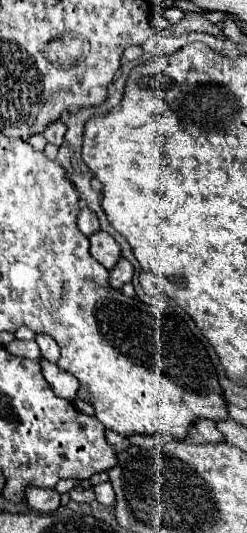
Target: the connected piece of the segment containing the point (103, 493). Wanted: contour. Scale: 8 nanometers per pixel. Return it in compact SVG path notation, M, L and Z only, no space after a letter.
M109 482L97 484L93 490L95 490L95 496L97 496L97 502L101 502L103 506L113 506L115 504L115 490Z

